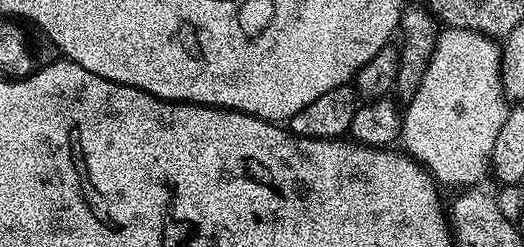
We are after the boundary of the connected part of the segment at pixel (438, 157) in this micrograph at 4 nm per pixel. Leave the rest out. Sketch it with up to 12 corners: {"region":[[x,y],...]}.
{"region":[[444,27],[401,144],[477,184],[508,111],[500,45]]}

